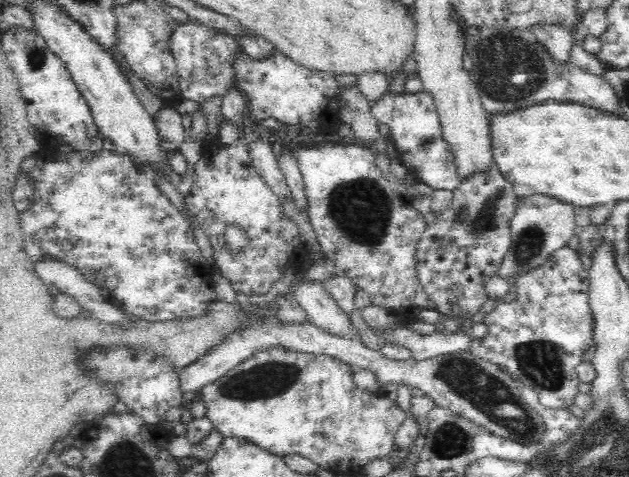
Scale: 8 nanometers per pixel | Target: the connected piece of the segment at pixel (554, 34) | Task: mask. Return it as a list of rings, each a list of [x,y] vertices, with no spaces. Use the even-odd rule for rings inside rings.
[[[534,26],[532,29],[538,45],[548,53],[554,64],[562,66],[569,62],[570,50],[574,45],[573,37],[563,28],[557,26]]]

